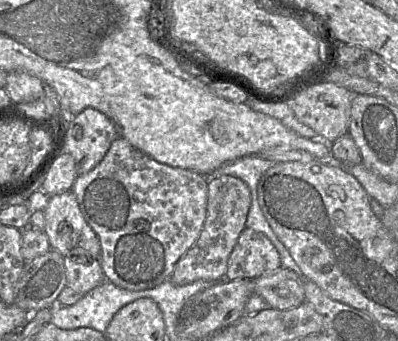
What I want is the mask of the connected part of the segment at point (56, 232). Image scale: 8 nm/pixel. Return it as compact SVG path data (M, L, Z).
M72 190L50 195L44 215L51 249L67 256L71 249L81 248L100 261L99 238L82 215Z

